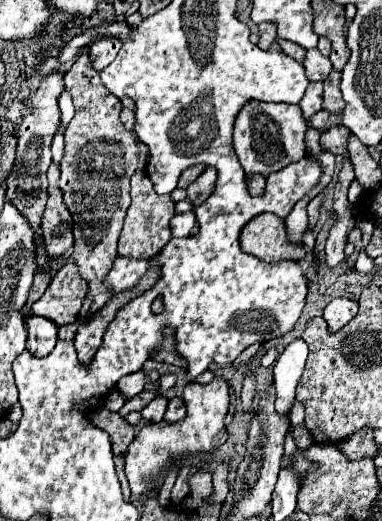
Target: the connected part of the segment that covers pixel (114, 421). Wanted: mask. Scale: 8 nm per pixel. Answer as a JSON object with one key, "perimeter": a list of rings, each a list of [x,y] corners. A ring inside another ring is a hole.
{"perimeter":[[[100,407],[94,417],[92,417],[94,425],[104,429],[110,439],[112,439],[112,451],[114,451],[114,463],[116,463],[116,473],[118,473],[118,479],[120,479],[120,485],[122,485],[122,493],[124,493],[124,499],[130,503],[130,485],[128,485],[128,479],[126,479],[126,473],[124,473],[124,455],[126,455],[126,449],[128,445],[132,443],[134,439],[134,427],[122,419],[118,413],[106,409],[106,407]]]}

